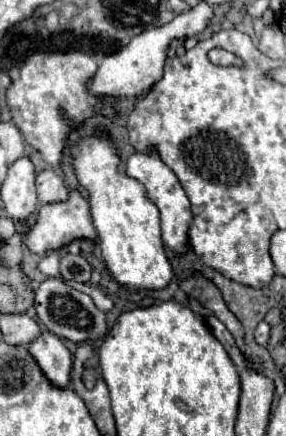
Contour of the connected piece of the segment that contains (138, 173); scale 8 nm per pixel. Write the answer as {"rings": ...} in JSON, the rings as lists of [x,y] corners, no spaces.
{"rings":[[[151,147],[147,151],[135,151],[129,159],[127,159],[127,175],[133,177],[133,179],[139,179],[145,189],[147,189],[147,195],[149,199],[157,205],[159,209],[159,217],[161,217],[161,233],[163,233],[163,241],[165,245],[181,255],[185,249],[187,249],[187,229],[191,225],[191,205],[189,205],[189,199],[187,199],[187,193],[183,191],[177,175],[159,159],[159,153]]]}

